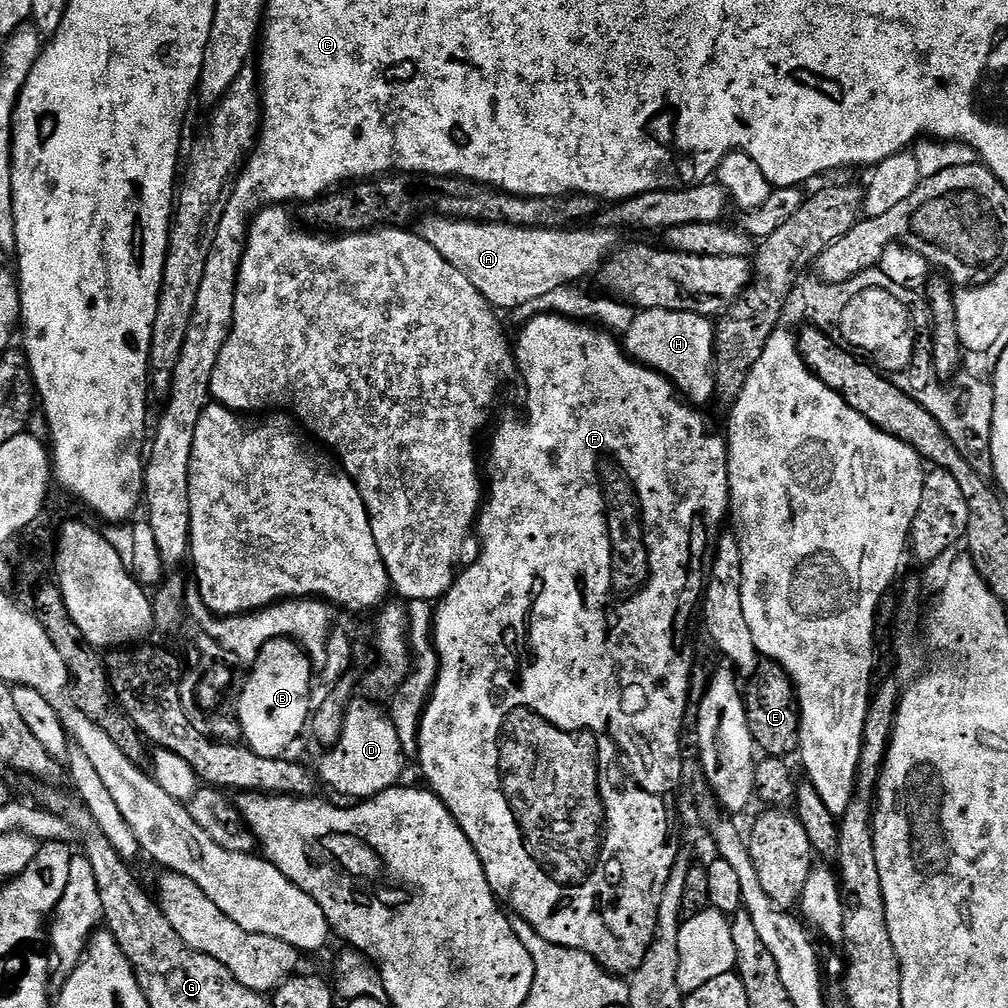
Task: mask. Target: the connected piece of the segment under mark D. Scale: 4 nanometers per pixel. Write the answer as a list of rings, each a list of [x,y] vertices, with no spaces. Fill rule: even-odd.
[[[365,698],[353,699],[344,714],[339,739],[325,752],[328,753],[318,767],[319,775],[328,779],[334,791],[353,796],[353,801],[371,800],[387,788],[395,788],[401,783],[406,755],[391,715],[378,703]]]

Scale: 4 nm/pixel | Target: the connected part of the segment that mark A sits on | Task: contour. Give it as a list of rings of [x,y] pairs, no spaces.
[[[430,214],[421,220],[418,234],[451,265],[462,270],[497,310],[513,310],[524,302],[549,294],[550,290],[575,285],[592,270],[599,269],[617,247],[617,233],[601,226],[519,228],[516,224],[487,224],[439,214]]]

